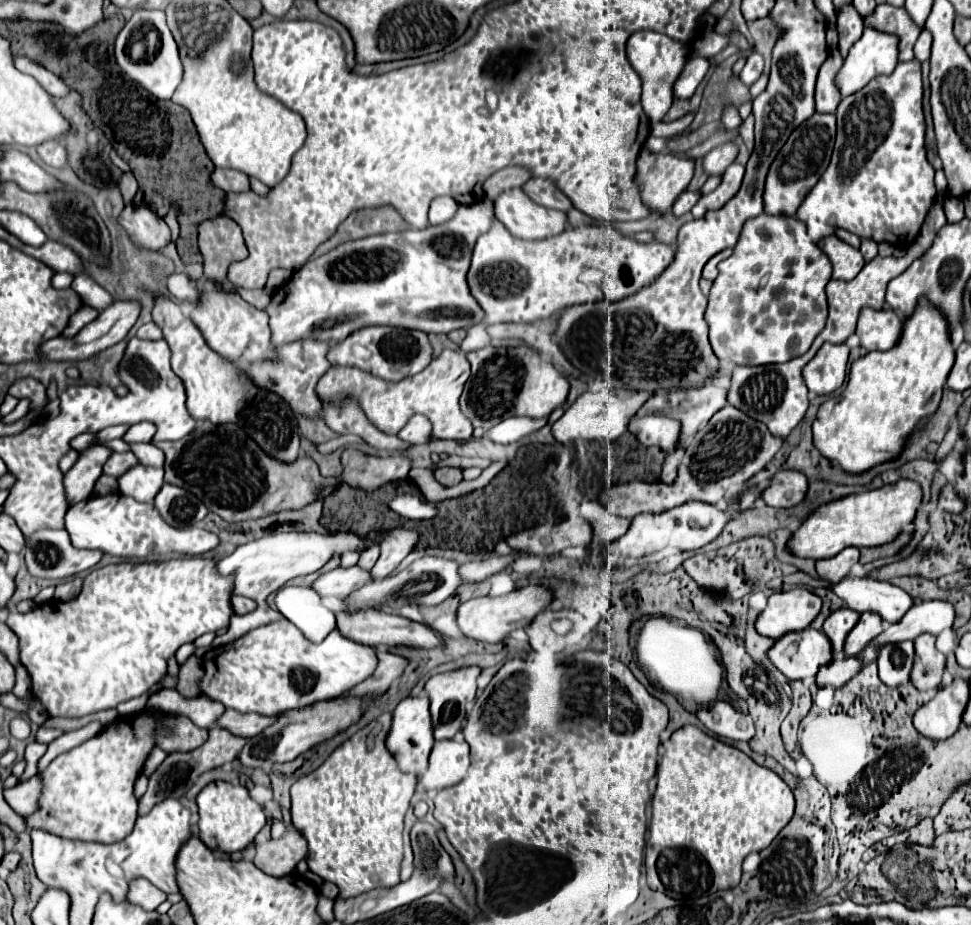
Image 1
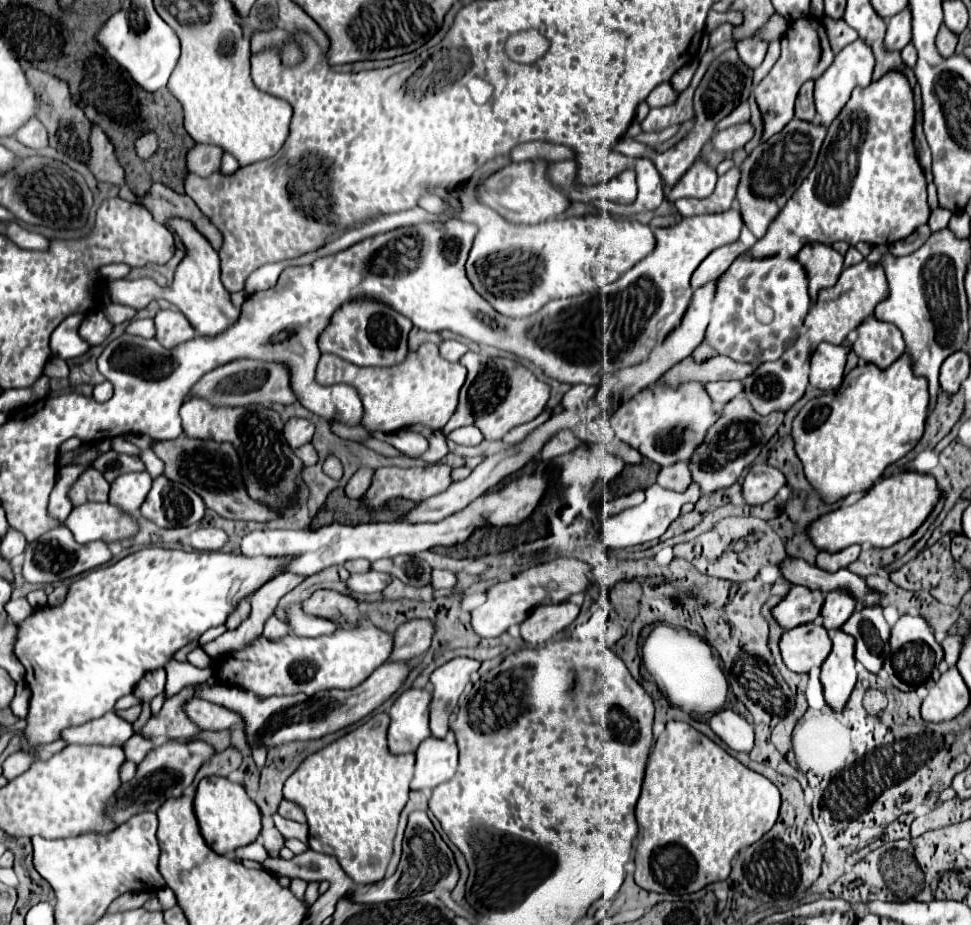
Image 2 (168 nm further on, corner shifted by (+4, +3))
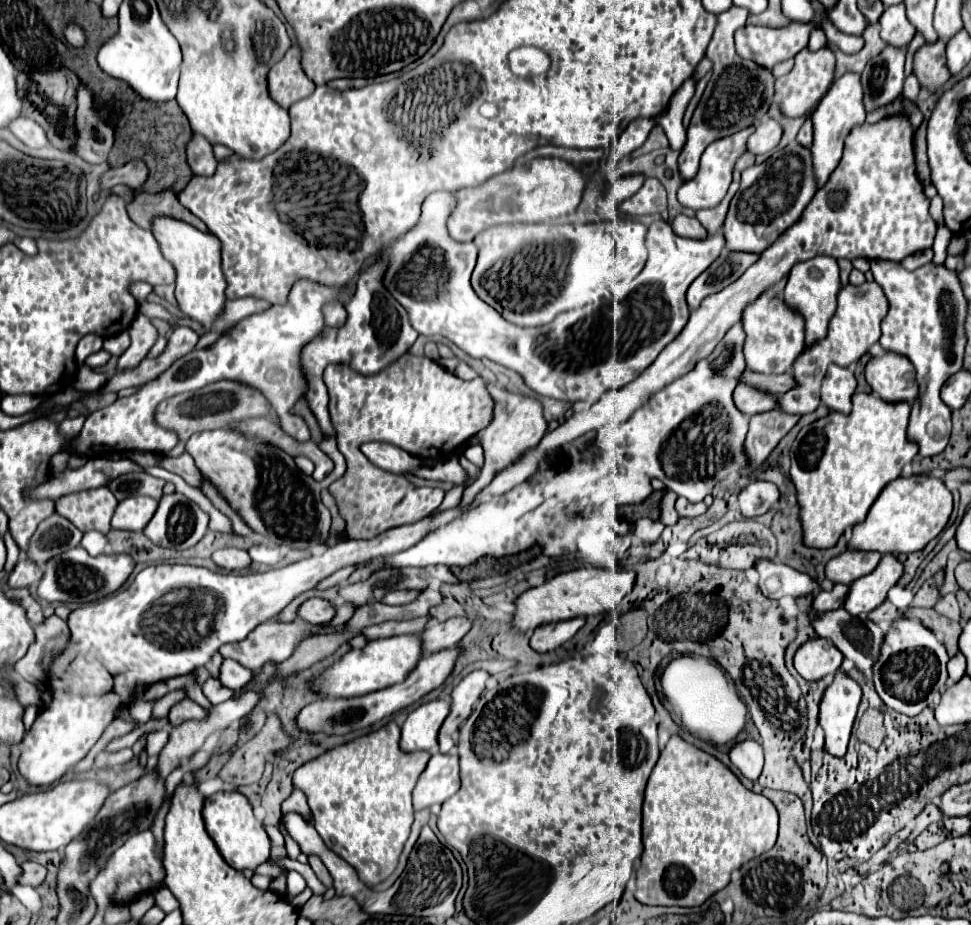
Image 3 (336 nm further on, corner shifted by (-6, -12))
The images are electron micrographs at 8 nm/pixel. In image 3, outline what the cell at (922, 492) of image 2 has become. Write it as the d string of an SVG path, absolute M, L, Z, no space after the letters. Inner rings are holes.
M928 475L898 477L878 495L866 519L854 525L850 547L878 553L912 553L924 549L948 523L952 513L952 493L942 479Z

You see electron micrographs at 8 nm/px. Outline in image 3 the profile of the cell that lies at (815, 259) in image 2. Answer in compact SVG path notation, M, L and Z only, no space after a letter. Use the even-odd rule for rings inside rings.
M816 255L816 259L808 259L804 263L796 263L790 271L790 281L784 287L784 303L798 311L804 317L804 335L806 335L806 347L812 347L812 343L824 339L828 331L828 321L832 319L836 311L836 293L840 291L840 269L836 259L828 255Z

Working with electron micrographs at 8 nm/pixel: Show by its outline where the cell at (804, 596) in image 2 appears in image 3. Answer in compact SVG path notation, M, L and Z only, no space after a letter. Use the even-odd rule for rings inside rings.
M836 583L832 589L820 591L820 595L814 599L812 611L822 613L822 611L826 611L826 609L838 609L838 607L842 607L842 605L844 605L844 599L846 599L846 595L848 595L848 589L850 589L848 585Z

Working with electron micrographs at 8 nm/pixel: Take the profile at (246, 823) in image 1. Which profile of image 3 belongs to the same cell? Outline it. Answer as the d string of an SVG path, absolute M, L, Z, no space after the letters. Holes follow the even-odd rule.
M214 793L204 801L204 809L202 809L202 817L206 823L206 831L212 837L212 841L216 843L220 855L224 857L224 861L242 871L242 869L256 869L258 865L262 865L264 861L268 861L270 857L270 839L264 831L262 821L258 821L252 813L252 807L248 803L248 799L238 793Z

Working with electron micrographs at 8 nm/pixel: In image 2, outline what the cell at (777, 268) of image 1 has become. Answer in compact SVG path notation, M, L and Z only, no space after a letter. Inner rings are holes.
M750 250L738 256L734 264L718 278L714 308L710 324L706 328L704 342L710 344L718 354L724 354L736 362L760 364L768 360L778 360L782 352L806 332L804 320L810 310L812 300L806 288L806 270L792 256L766 256L766 260L754 260ZM760 300L772 308L772 320L768 324L760 322L754 314L754 302Z

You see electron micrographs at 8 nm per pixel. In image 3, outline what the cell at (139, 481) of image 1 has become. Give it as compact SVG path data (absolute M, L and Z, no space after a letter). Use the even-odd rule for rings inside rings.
M128 497L118 503L112 517L112 529L142 531L152 519L156 507L158 501L152 497Z

